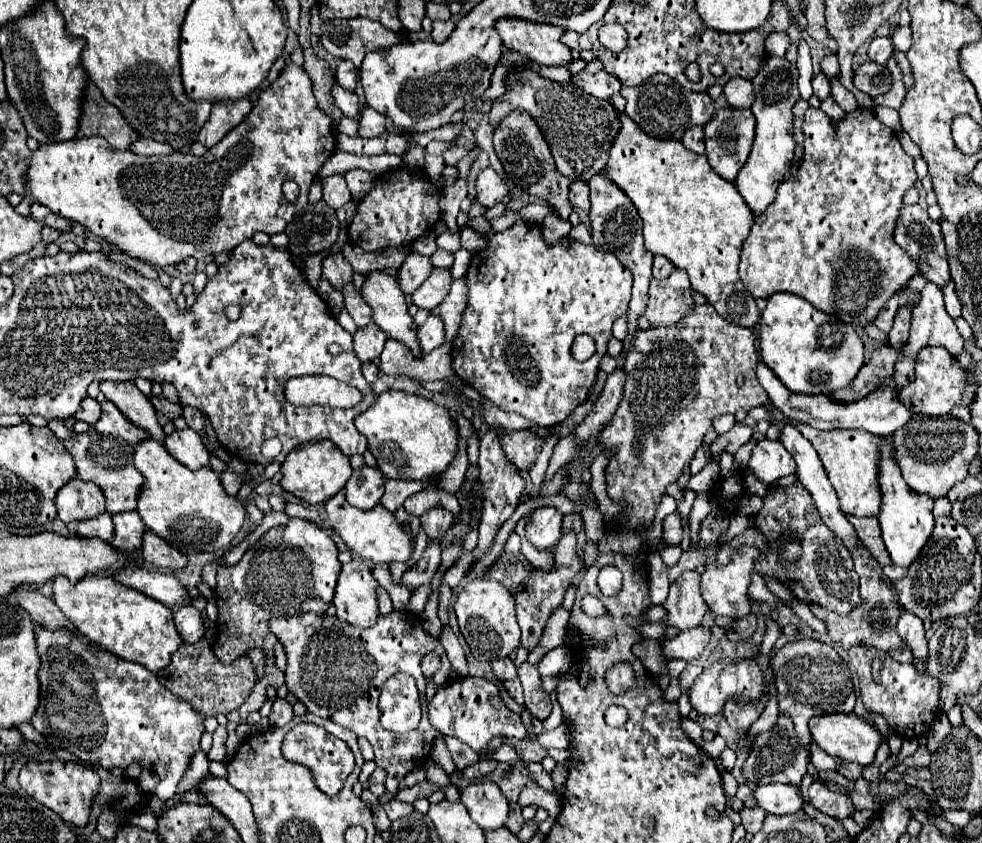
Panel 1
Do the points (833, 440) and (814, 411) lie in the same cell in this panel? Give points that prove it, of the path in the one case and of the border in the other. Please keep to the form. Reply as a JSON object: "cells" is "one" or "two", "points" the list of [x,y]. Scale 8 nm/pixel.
{"cells":"two","points":[[769,403],[776,409],[779,409],[788,419],[796,420],[801,424],[808,424],[820,431],[860,428],[881,438]]}

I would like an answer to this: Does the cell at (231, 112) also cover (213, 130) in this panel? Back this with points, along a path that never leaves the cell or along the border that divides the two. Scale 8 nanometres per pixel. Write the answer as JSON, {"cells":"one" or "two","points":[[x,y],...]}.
{"cells":"one","points":[[227,120]]}

